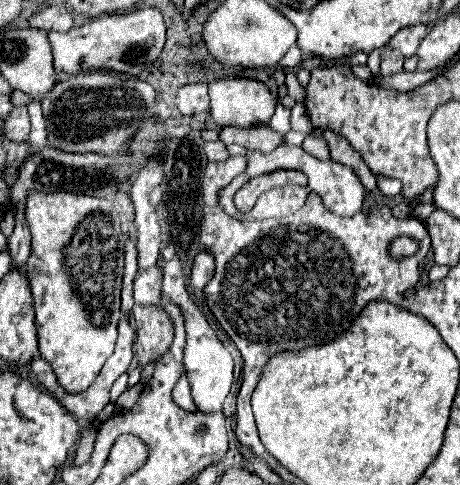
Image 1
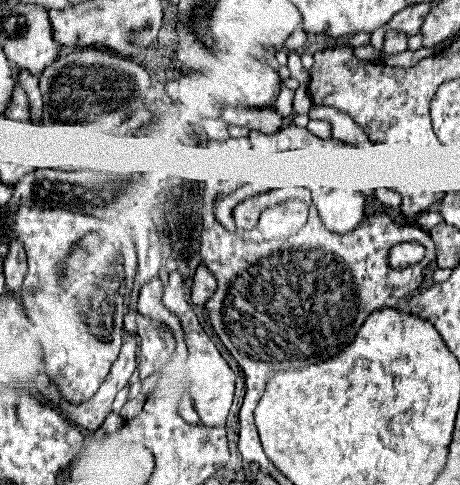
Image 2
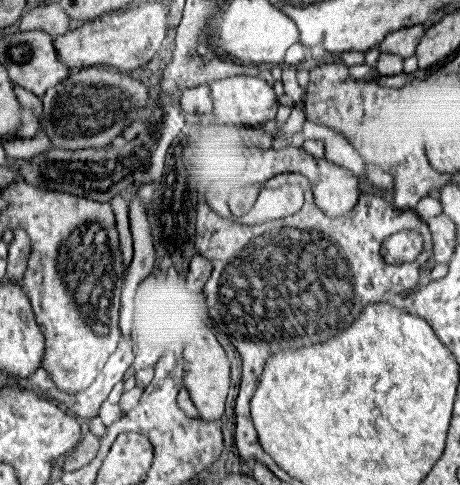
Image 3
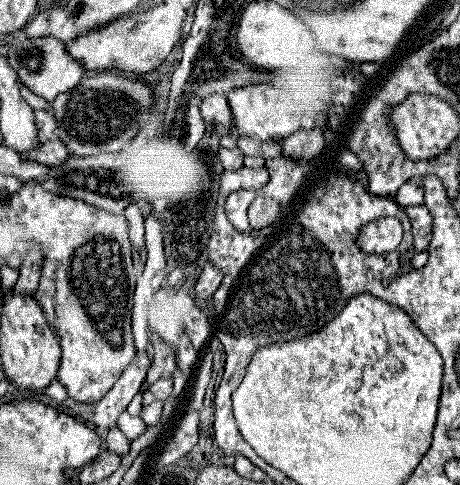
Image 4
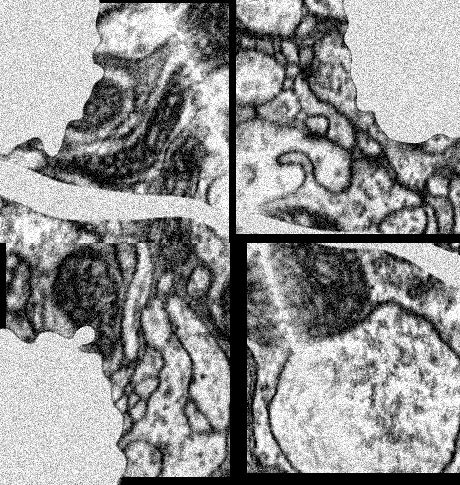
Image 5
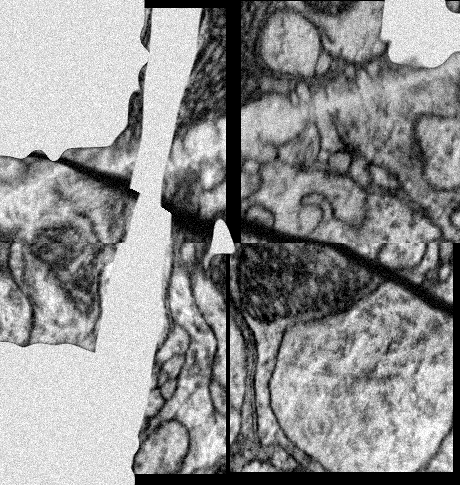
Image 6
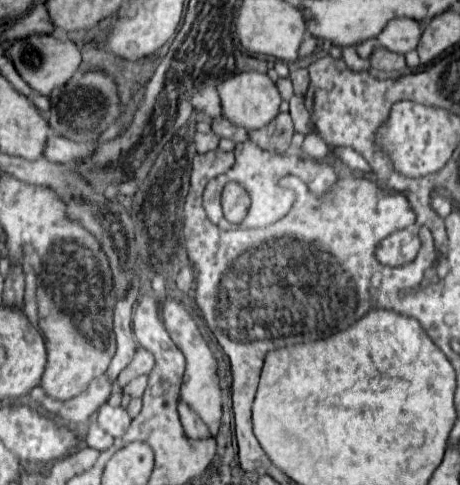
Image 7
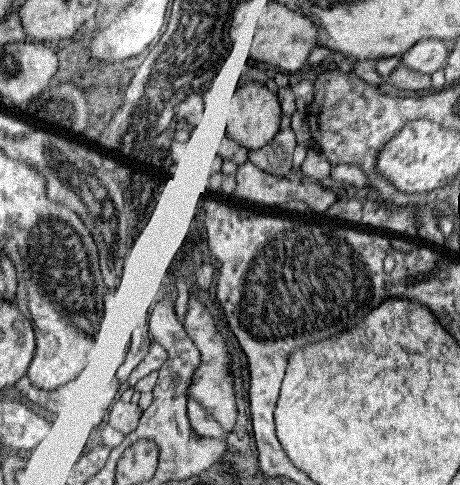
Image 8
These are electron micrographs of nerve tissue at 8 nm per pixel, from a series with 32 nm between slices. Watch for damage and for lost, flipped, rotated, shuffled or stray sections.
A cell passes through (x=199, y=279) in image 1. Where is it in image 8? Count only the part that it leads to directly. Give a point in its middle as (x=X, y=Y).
(x=205, y=276)

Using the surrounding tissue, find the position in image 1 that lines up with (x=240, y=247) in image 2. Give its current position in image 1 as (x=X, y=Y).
(x=237, y=229)

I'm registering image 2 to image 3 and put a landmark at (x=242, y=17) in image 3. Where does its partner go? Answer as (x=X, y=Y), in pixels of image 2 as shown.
(x=241, y=11)

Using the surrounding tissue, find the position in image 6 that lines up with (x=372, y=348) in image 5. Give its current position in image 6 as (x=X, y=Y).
(x=376, y=321)

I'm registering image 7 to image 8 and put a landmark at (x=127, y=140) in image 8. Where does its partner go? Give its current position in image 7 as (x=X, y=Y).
(x=152, y=130)

